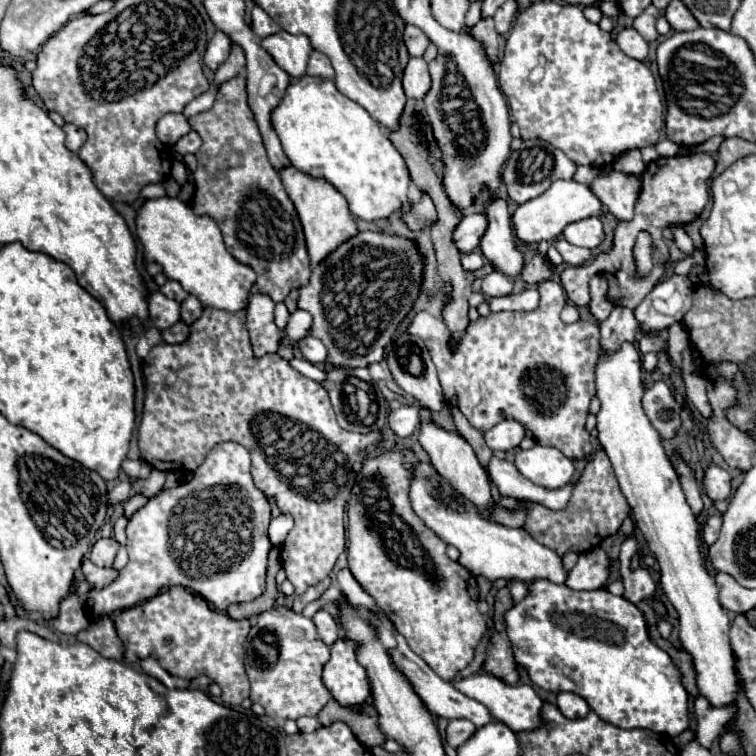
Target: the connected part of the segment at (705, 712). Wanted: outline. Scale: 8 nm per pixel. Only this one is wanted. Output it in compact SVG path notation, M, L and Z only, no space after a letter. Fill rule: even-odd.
M704 696L694 700L694 712L698 718L696 738L705 748L710 749L715 738L722 732L722 726L738 714L738 704L732 702L724 708L716 708L708 704Z

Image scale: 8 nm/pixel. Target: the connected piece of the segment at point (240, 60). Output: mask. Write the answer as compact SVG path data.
M232 42L232 50L230 50L230 56L228 56L228 60L216 70L216 78L214 78L214 84L216 86L220 86L222 82L226 82L226 80L230 80L230 78L234 78L242 68L244 68L244 64L246 64L246 58L244 58L244 50L236 44L236 42Z

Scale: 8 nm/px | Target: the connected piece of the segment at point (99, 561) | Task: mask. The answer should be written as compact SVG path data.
M100 538L100 540L96 540L96 544L92 546L90 560L92 560L96 566L110 568L112 562L114 562L116 552L118 552L118 542L116 542L114 538Z

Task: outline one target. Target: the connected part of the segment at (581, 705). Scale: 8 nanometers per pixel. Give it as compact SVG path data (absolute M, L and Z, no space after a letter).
M560 692L558 694L558 708L566 718L584 718L590 712L590 706L586 700L574 692Z

